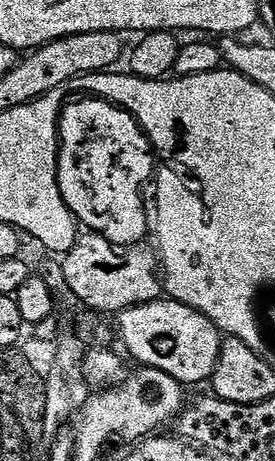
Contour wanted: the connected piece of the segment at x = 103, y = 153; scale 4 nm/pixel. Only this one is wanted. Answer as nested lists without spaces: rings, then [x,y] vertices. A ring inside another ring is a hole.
[[[83,99],[80,105],[64,104],[59,115],[59,190],[82,228],[84,225],[119,245],[131,245],[135,237],[148,236],[149,213],[143,210],[139,192],[147,180],[147,184],[152,180],[151,161],[153,165],[153,143],[130,111],[98,99]]]

